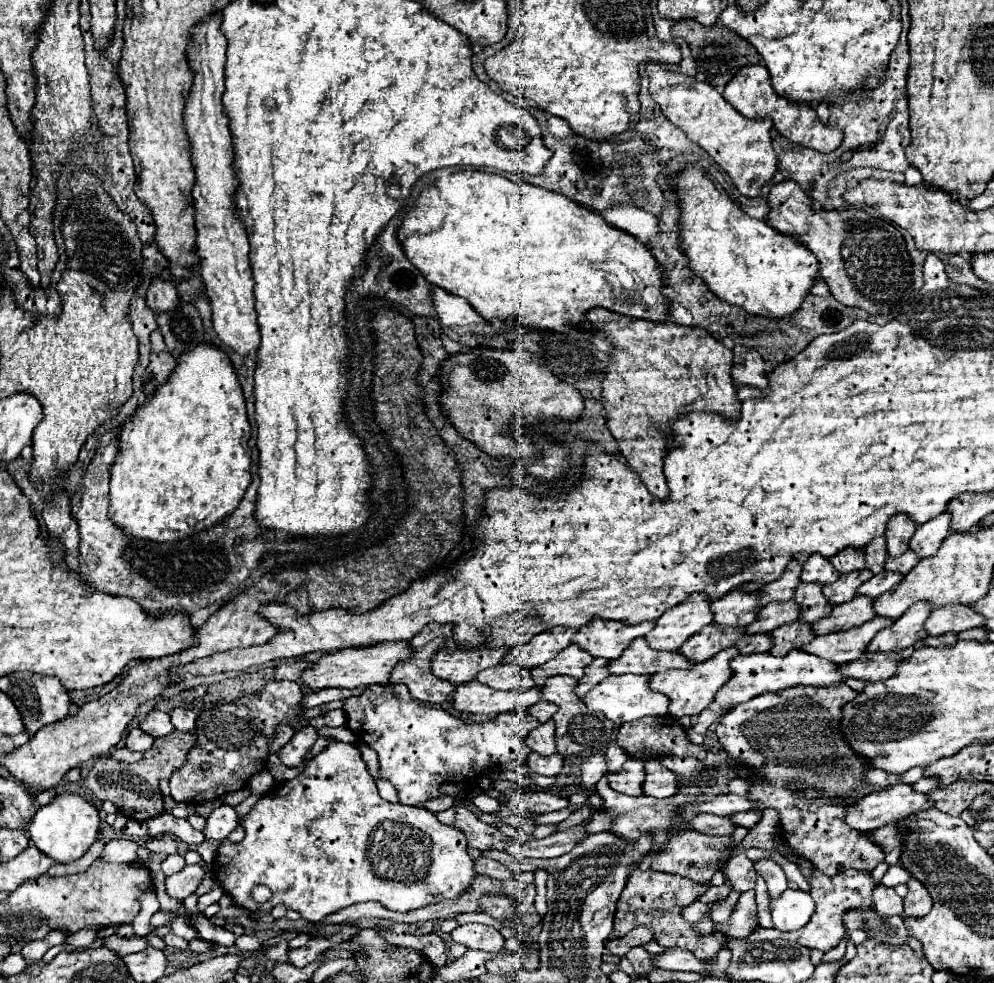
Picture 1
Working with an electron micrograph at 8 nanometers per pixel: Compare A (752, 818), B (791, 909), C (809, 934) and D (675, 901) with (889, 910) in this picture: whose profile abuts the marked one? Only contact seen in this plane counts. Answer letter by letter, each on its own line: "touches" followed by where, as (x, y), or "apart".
A: apart
B: apart
C: touches (872, 897)
D: apart

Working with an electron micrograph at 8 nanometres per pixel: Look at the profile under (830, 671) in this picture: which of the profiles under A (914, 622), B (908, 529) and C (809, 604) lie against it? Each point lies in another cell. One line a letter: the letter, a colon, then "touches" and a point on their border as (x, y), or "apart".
A: apart
B: apart
C: apart

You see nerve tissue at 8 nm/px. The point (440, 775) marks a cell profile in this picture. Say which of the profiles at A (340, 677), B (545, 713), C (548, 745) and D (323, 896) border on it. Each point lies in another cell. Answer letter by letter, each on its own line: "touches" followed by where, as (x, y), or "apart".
A: touches (376, 684)
B: touches (532, 716)
C: touches (527, 736)
D: touches (408, 804)

